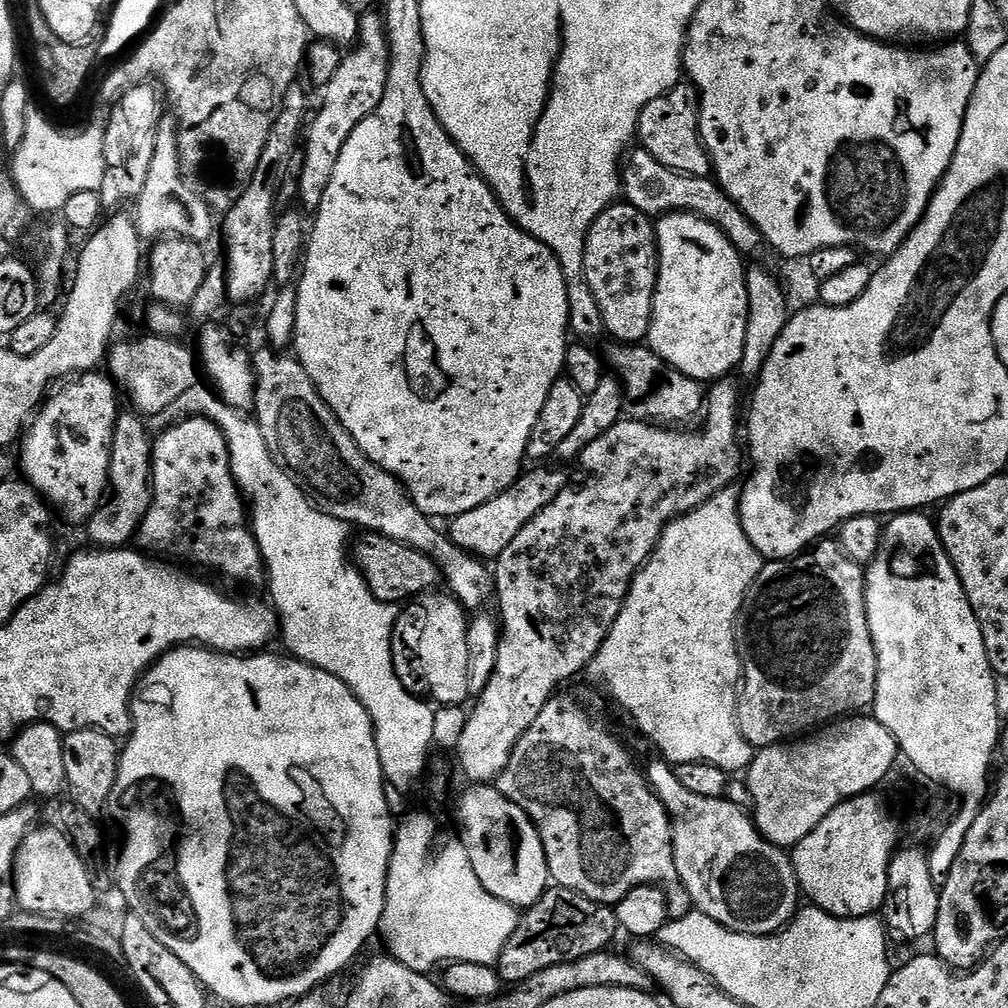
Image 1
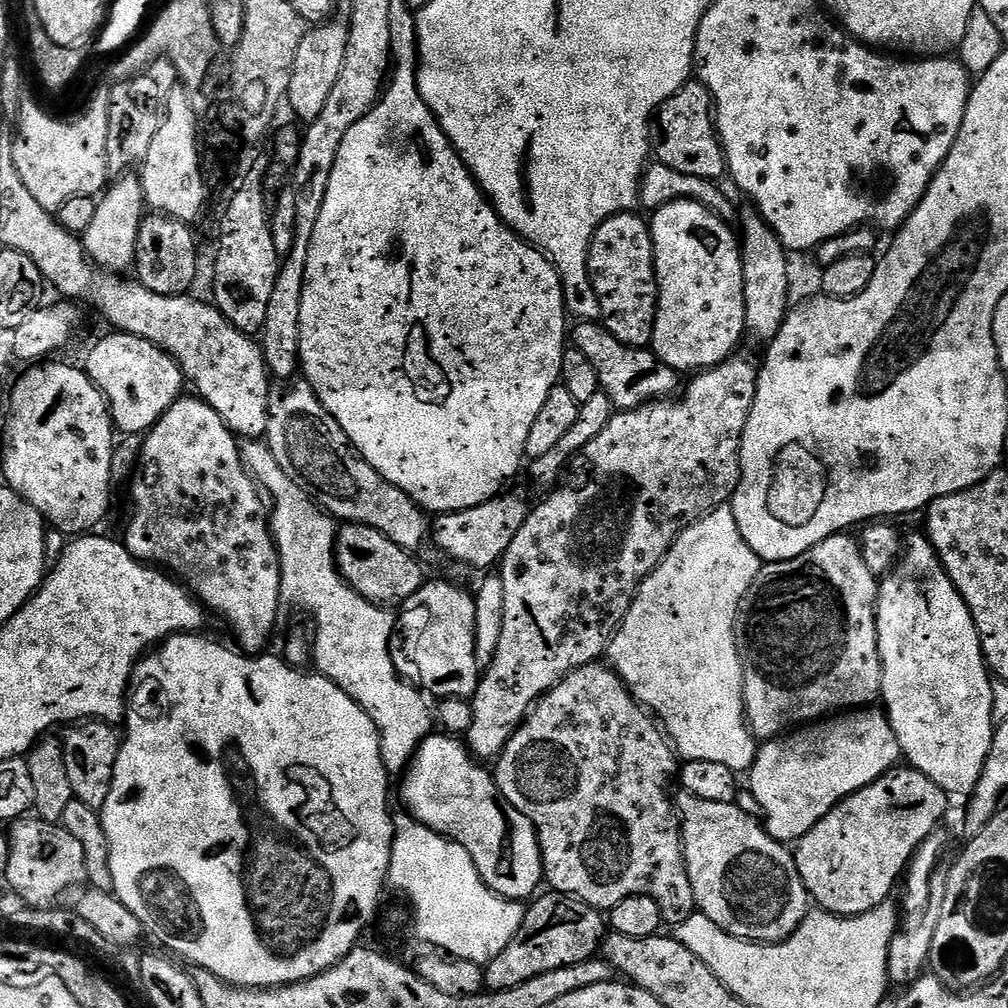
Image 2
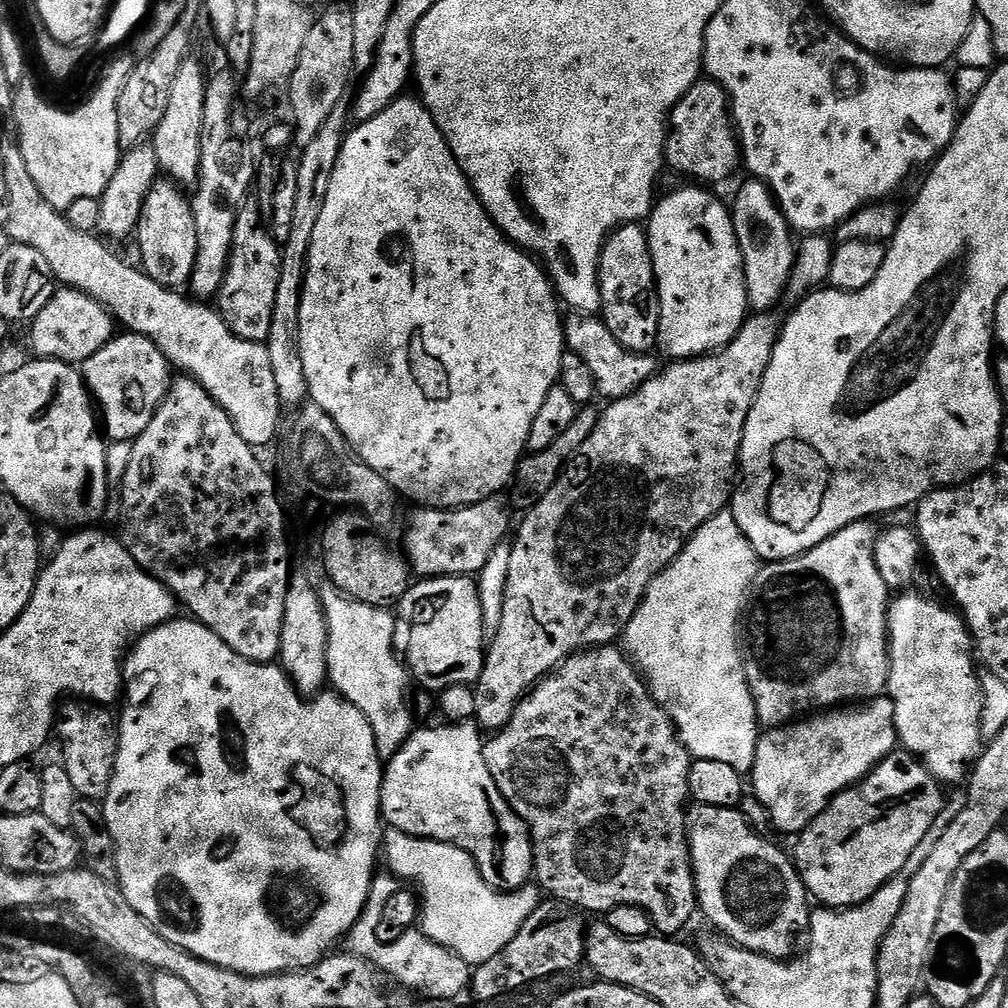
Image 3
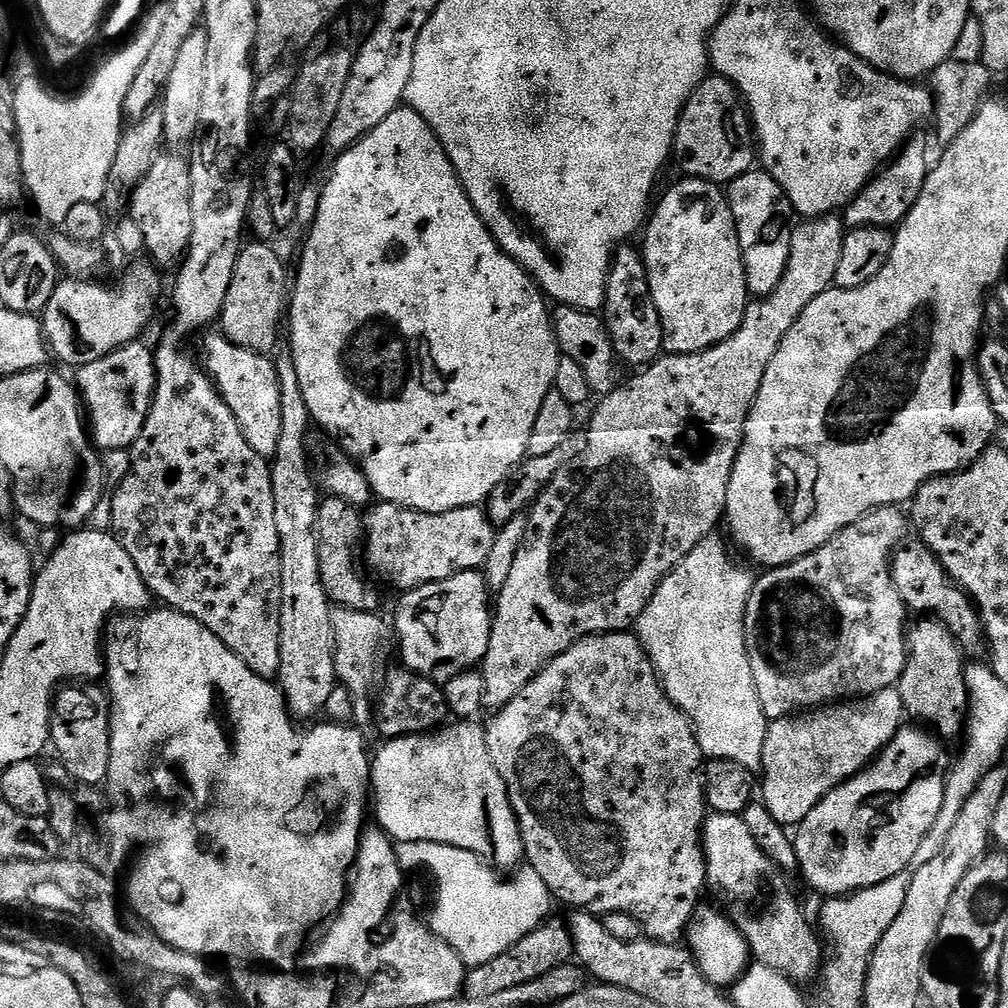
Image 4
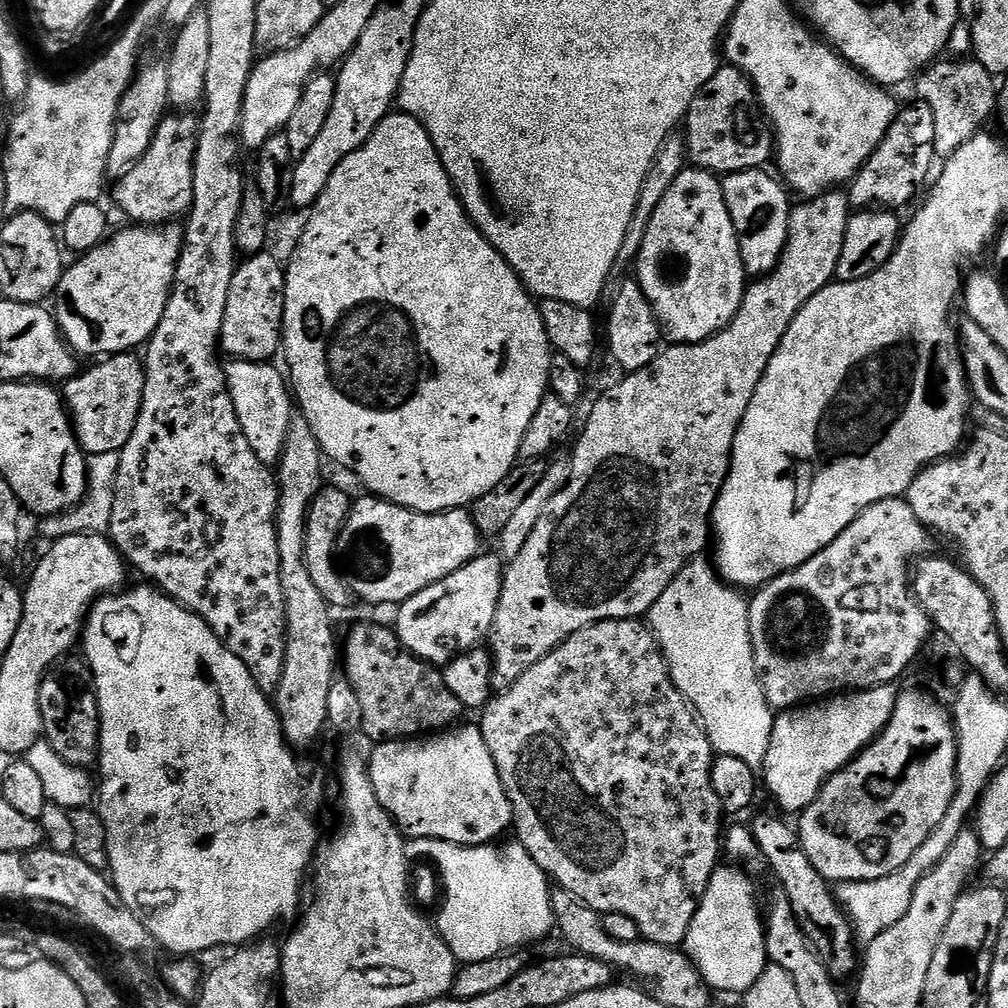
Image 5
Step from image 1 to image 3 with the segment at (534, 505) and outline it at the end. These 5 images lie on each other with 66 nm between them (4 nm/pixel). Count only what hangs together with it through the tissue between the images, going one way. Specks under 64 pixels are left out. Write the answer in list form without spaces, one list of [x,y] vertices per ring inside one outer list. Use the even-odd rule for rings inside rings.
[[[493,498],[463,508],[425,507],[412,520],[404,544],[408,547],[406,559],[415,575],[420,578],[433,576],[472,576],[486,566],[490,554],[499,544],[505,543],[508,532],[508,512],[503,499]]]

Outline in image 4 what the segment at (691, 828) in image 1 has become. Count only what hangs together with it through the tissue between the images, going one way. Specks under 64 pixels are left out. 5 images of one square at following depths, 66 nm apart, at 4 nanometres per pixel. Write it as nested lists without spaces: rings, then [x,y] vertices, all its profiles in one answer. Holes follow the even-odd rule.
[[[717,812],[709,815],[704,821],[704,857],[706,858],[706,870],[708,871],[707,887],[712,888],[718,895],[724,896],[728,903],[727,915],[730,917],[736,929],[746,938],[749,949],[754,950],[757,961],[770,966],[775,972],[781,972],[787,976],[793,984],[804,986],[807,980],[812,980],[821,975],[822,955],[820,956],[820,940],[817,929],[808,925],[804,917],[804,908],[792,889],[789,873],[779,868],[775,862],[765,854],[762,846],[754,842],[754,834],[746,827],[743,815],[731,816]]]

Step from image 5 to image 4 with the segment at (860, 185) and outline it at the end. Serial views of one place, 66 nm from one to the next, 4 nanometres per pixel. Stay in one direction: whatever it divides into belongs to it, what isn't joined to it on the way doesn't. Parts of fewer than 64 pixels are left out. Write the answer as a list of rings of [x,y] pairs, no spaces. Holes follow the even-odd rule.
[[[916,134],[905,140],[904,147],[844,207],[842,219],[845,229],[886,228],[892,230],[904,221],[906,214],[910,214],[910,210],[914,210],[914,206],[918,202],[918,194],[922,194],[922,186],[930,171],[928,140],[920,135]]]

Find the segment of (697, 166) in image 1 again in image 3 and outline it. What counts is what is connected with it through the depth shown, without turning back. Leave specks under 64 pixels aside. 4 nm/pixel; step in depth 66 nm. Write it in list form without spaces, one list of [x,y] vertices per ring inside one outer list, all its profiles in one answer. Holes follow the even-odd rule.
[[[701,78],[674,106],[668,122],[668,138],[664,146],[667,167],[693,176],[693,181],[708,186],[728,180],[742,164],[740,137],[734,134],[732,109],[724,87],[711,78]]]

